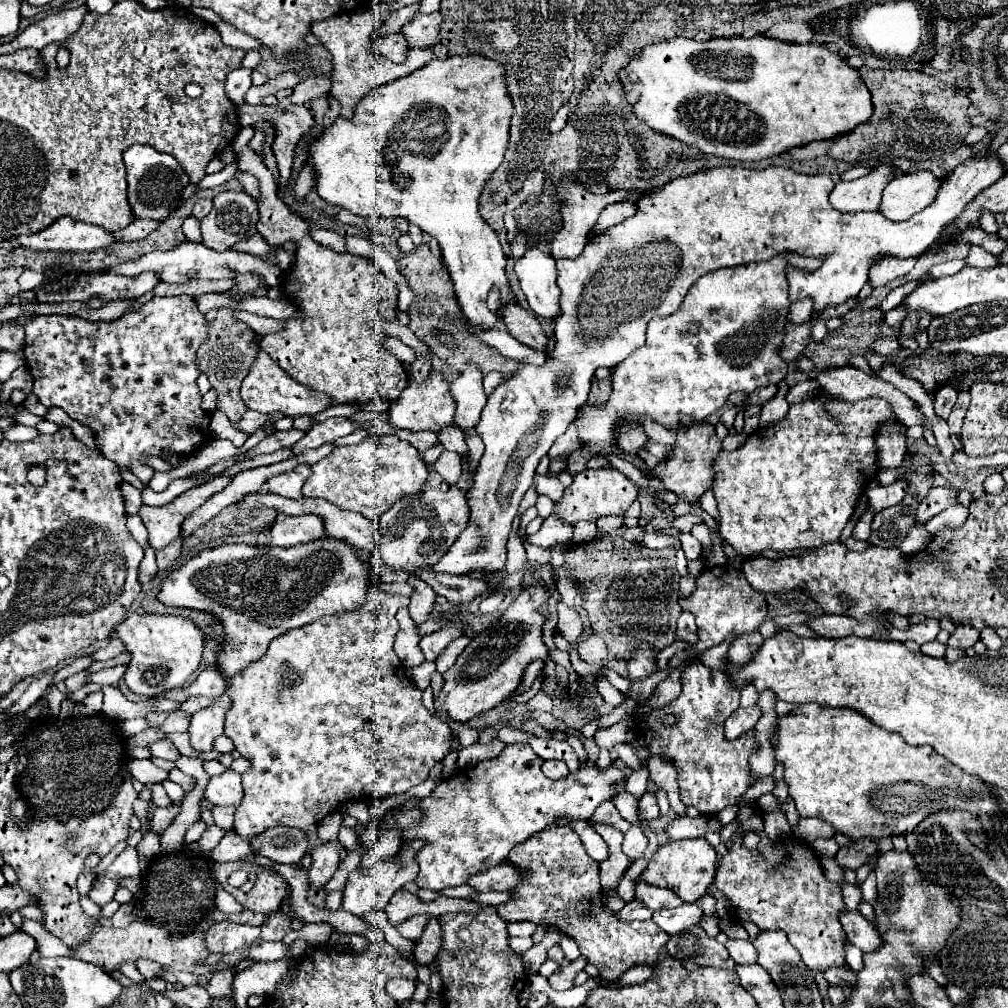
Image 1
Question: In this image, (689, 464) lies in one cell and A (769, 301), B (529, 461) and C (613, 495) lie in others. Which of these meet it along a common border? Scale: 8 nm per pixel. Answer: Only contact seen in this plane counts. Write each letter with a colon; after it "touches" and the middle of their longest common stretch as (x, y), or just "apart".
A: touches (689, 424)
B: apart
C: apart

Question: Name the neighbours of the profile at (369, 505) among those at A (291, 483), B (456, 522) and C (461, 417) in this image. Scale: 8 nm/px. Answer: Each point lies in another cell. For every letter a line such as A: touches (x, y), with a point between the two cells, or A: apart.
A: touches (306, 480)
B: touches (405, 497)
C: apart

